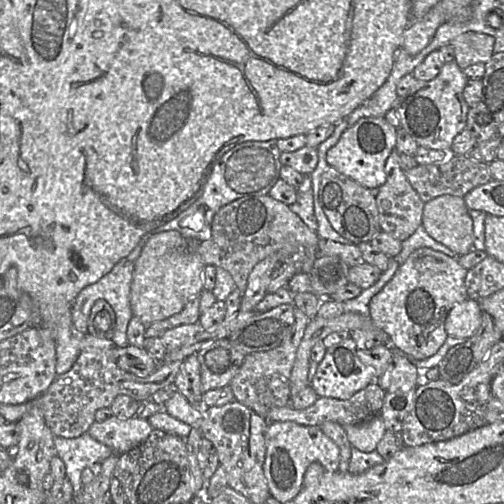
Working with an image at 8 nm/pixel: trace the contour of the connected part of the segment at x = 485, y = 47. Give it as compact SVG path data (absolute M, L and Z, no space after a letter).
M473 31L457 36L450 42L455 54L455 62L464 70L478 63L485 64L494 54L493 46L495 38Z

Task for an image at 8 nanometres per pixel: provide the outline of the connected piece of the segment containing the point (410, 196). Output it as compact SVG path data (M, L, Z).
M393 150L385 163L386 181L376 192L376 205L379 213L381 231L403 242L421 225L425 203L413 189L400 168L401 154Z

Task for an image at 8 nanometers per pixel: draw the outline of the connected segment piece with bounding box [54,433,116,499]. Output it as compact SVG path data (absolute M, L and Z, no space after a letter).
M87 433L76 438L54 436L54 447L56 456L65 464L66 477L73 487L73 499L83 488L81 477L84 469L116 454Z

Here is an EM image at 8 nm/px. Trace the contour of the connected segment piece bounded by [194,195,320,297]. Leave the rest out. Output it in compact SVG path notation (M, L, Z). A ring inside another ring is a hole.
M265 195L265 196L259 196L259 197L243 197L243 198L235 200L235 201L221 207L216 212L216 214L213 218L213 221L212 221L211 238L209 240L202 241L200 243L195 243L194 251L200 255L200 257L202 258L205 265L213 265L215 267L220 267L220 268L223 268L224 270L226 270L227 272L229 272L235 282L236 288L240 291L240 293L242 294L242 297L243 297L243 294L244 294L246 286L247 286L247 279L248 279L249 274L251 273L252 269L255 267L255 265L257 263L259 263L263 259L265 259L268 256L271 256L273 254L278 254L280 256L280 258L289 257L296 250L296 247L298 247L299 245L303 246L305 248L305 261L302 266L302 272L308 274L312 268L313 262L315 261L316 258L318 258L319 241L320 241L320 238L319 238L317 232L311 230L302 221L302 219L298 215L296 215L294 212L291 211L289 206L287 206L286 204L284 204L283 202L281 202L279 200L272 198L270 195Z

